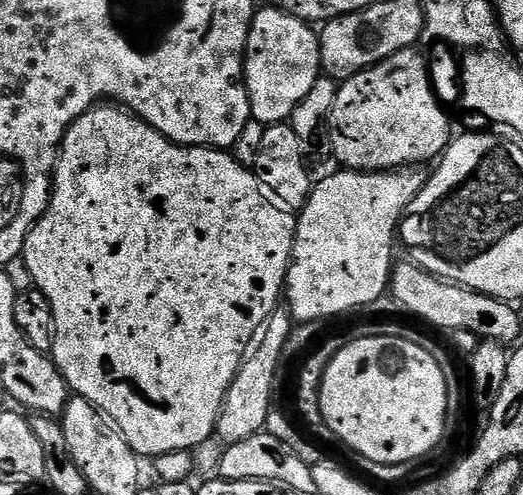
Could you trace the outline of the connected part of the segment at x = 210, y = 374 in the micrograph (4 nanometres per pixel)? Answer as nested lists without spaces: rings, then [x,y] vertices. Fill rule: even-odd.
[[[107,106],[105,110],[100,108],[90,110],[76,123],[69,128],[69,133],[65,136],[65,142],[61,146],[59,159],[55,169],[55,183],[51,188],[51,199],[49,210],[33,225],[33,231],[25,239],[23,249],[23,259],[27,270],[33,279],[34,289],[51,302],[51,310],[55,310],[55,346],[51,353],[51,359],[61,371],[61,376],[76,395],[82,396],[87,402],[91,402],[105,413],[110,420],[116,424],[117,429],[127,438],[127,442],[137,451],[138,457],[156,458],[168,452],[187,452],[208,441],[214,435],[217,427],[217,420],[221,417],[221,409],[225,407],[229,389],[233,387],[233,382],[237,378],[237,371],[240,370],[255,337],[264,329],[269,322],[269,317],[278,311],[282,303],[285,290],[285,277],[289,275],[289,266],[293,262],[293,244],[297,240],[297,216],[292,211],[286,210],[280,203],[274,202],[261,187],[261,181],[257,178],[256,171],[250,170],[246,165],[240,164],[228,151],[216,148],[190,148],[184,144],[172,143],[166,136],[159,134],[159,130],[152,128],[147,122],[143,122],[138,116],[121,106]]]

